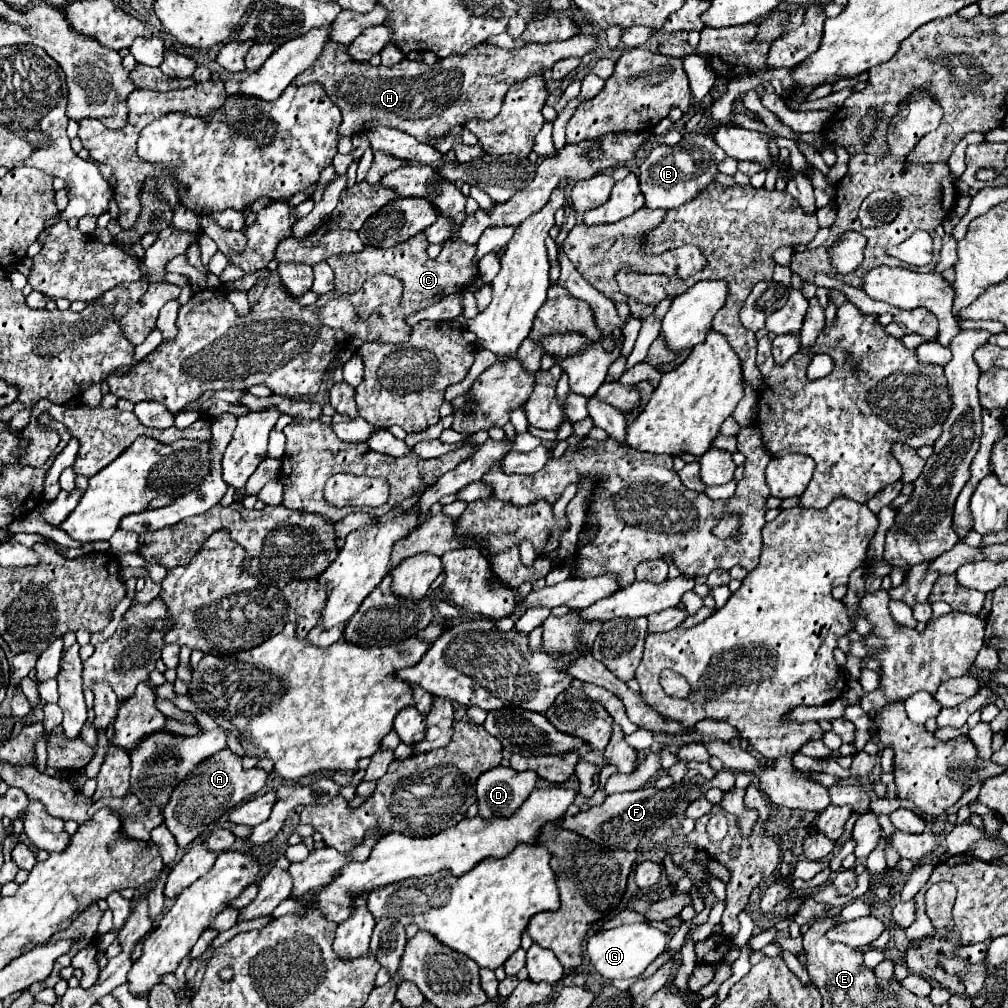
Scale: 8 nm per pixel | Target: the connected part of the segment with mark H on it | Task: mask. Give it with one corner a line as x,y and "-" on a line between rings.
578,34
570,40
564,42
552,42
552,44
526,44
522,48
514,50
502,50
490,44
482,44
472,48
468,54
452,54
450,58
438,60
434,66
428,66
426,62
414,62
404,58
400,64
394,68
384,68
384,66
372,66
370,62
358,62
350,58
348,54
350,44
340,44
340,42
330,42
324,48
324,54
320,54
318,62
308,68
308,72
300,74
294,84
310,84
310,82
320,82
328,96
338,104
342,112
342,124
338,128
340,136
354,136
358,132
366,132
372,126
390,126
396,130
402,130
410,136
414,136
418,142
434,146
442,136
446,136
450,130
464,126
472,118
484,118
490,120
500,112
502,100
506,90
520,82
522,78
534,76
534,74
544,74
550,70
558,60
568,58
568,56
584,56
588,50
596,46
592,34

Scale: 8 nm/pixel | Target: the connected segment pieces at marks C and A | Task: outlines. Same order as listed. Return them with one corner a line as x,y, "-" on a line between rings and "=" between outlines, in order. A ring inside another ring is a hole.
420,232
412,236
408,242
400,242
388,250
376,248
376,246
366,246
362,252
356,254
338,254
330,256
326,262
334,270
334,290
340,294
354,294
362,288
366,280
370,280
376,274
390,274
398,278
404,284
404,294
398,310
394,310
394,318
384,320
384,326
376,334
366,334
362,340
376,340
382,344
404,344
410,340
412,328
406,324
406,318
440,302
444,296
460,292
474,276
478,276
478,270
472,264
476,246
460,246
460,242
444,242
442,252
438,258
430,260
426,256
428,240
426,234
=
220,750
212,758
204,760
180,786
174,790
168,806
164,808
164,822
180,848
186,848
198,834
202,834
222,814
236,808
246,798
254,796
266,782
266,772
260,768
244,770
242,762
230,750

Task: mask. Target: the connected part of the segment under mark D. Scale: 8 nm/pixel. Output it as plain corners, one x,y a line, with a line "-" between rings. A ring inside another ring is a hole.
492,768
476,780
476,804
480,818
512,816
536,788
534,770
518,772
512,768

